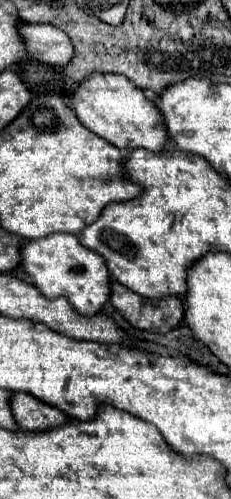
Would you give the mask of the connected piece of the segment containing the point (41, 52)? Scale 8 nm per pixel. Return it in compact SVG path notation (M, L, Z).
M27 23L27 55L53 67L69 63L73 47L69 37L53 25Z

